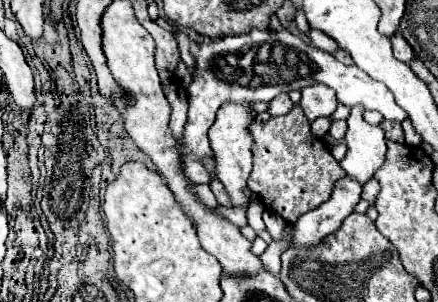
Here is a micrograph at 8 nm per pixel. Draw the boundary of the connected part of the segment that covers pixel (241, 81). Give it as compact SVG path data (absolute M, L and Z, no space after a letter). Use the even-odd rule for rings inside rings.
M252 30L240 36L224 36L218 40L204 40L192 48L194 54L194 74L192 84L186 88L188 92L188 122L184 126L182 136L178 138L176 146L182 156L192 156L196 160L212 158L214 152L210 148L208 130L216 120L216 112L226 102L236 104L254 104L254 102L270 102L282 92L302 90L306 86L312 86L316 82L322 82L336 90L338 102L352 108L362 106L366 110L378 110L386 120L398 120L402 122L408 118L408 114L396 104L392 92L368 78L358 66L344 66L340 64L332 54L306 44L298 36L290 34L288 30ZM262 46L284 46L284 60L270 60L264 52L260 52Z

